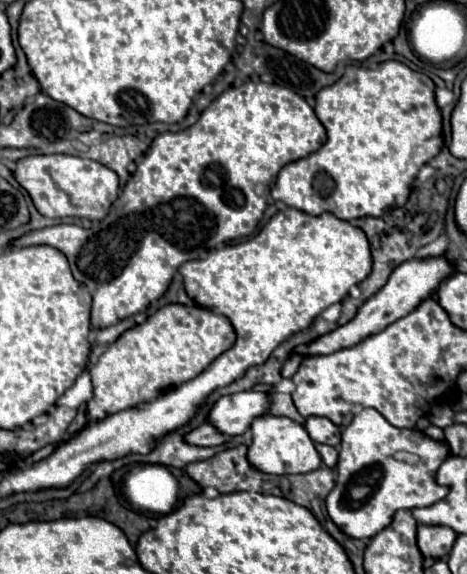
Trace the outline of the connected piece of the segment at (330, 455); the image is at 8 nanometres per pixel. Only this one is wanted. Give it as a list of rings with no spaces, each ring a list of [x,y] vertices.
[[[320,443],[316,445],[316,449],[318,449],[322,461],[324,461],[330,469],[334,469],[336,463],[338,463],[338,451],[336,451],[334,447],[330,447],[330,445],[320,445]]]

